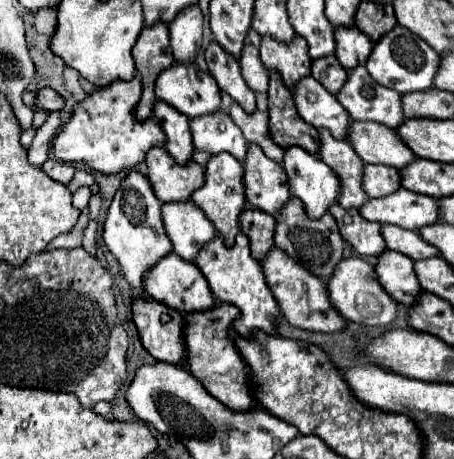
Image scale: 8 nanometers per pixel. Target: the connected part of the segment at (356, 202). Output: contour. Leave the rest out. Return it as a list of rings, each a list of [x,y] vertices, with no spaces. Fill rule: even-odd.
[[[320,130],[318,158],[328,164],[340,180],[338,204],[342,208],[360,208],[368,196],[362,190],[362,168],[364,162],[346,140],[334,140],[330,132]]]

